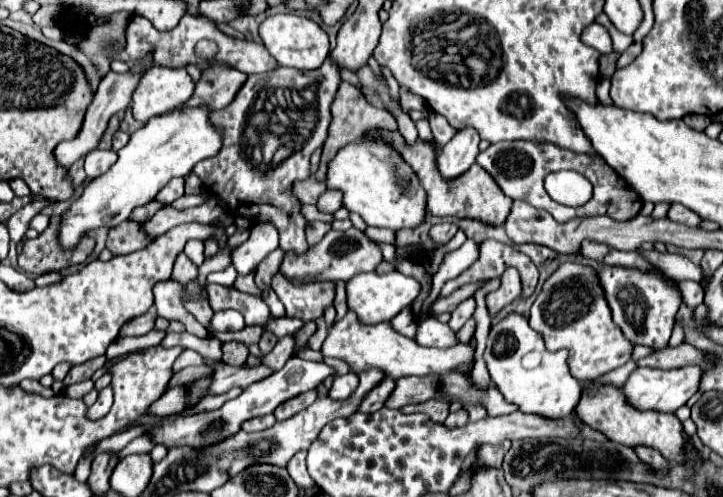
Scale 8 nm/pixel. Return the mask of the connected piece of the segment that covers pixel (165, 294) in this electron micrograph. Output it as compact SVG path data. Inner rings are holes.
M164 280L158 282L158 286L154 286L154 306L158 308L158 316L166 318L166 320L180 320L186 330L198 338L210 338L208 330L196 322L196 318L184 308L184 304L180 302L180 286L174 280Z

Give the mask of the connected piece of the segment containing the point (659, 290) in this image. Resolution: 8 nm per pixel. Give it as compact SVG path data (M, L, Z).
M600 266L598 276L600 284L604 284L604 294L608 296L612 320L620 326L624 336L628 336L632 344L642 344L652 350L666 348L682 300L678 286L668 288L666 280L654 272L638 272L620 266Z

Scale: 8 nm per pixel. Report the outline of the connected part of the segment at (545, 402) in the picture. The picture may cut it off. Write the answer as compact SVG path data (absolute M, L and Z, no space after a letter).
M510 314L490 328L488 346L484 352L488 372L504 398L518 406L524 414L542 414L546 418L566 418L580 400L582 384L570 376L566 364L568 352L548 352L542 336L528 326L520 314Z

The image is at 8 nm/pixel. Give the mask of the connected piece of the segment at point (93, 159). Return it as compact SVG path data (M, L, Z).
M100 148L92 150L92 152L86 156L86 164L84 164L88 178L94 180L94 176L104 174L104 172L116 162L116 158L118 158L118 156L116 156L114 150L100 150Z

